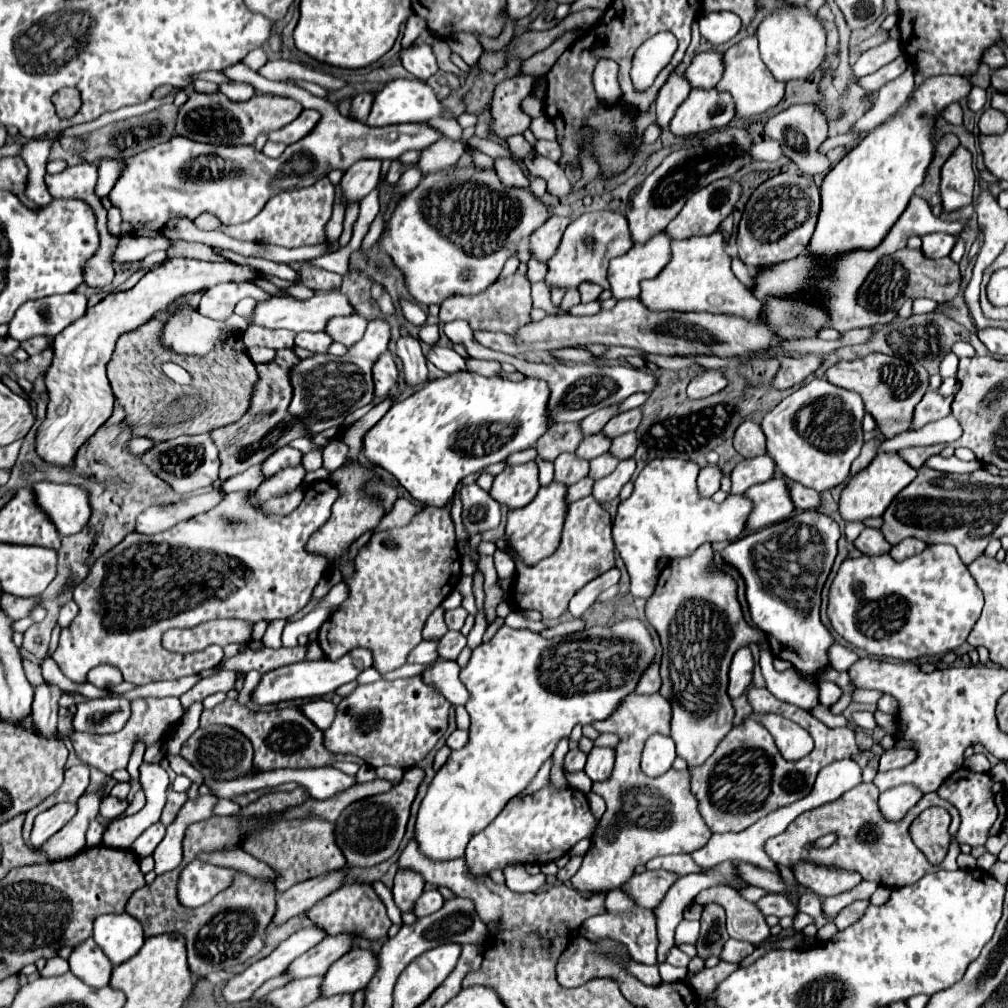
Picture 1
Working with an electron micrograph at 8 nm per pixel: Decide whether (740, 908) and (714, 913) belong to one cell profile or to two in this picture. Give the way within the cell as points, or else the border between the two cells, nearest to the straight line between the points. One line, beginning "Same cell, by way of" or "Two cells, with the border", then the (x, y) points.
Two cells, with the border (703, 906), (705, 906), (705, 904), (709, 904), (710, 901), (715, 901), (716, 903), (721, 904), (723, 908), (725, 908), (727, 932), (730, 938)

